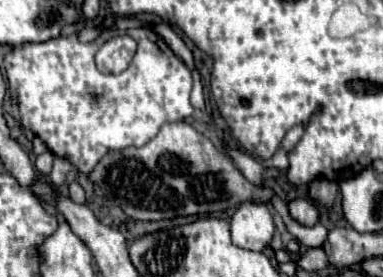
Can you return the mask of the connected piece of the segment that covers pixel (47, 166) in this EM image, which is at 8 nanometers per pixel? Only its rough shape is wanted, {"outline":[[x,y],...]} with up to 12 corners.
{"outline":[[53,153],[37,155],[35,167],[39,173],[49,175]]}

